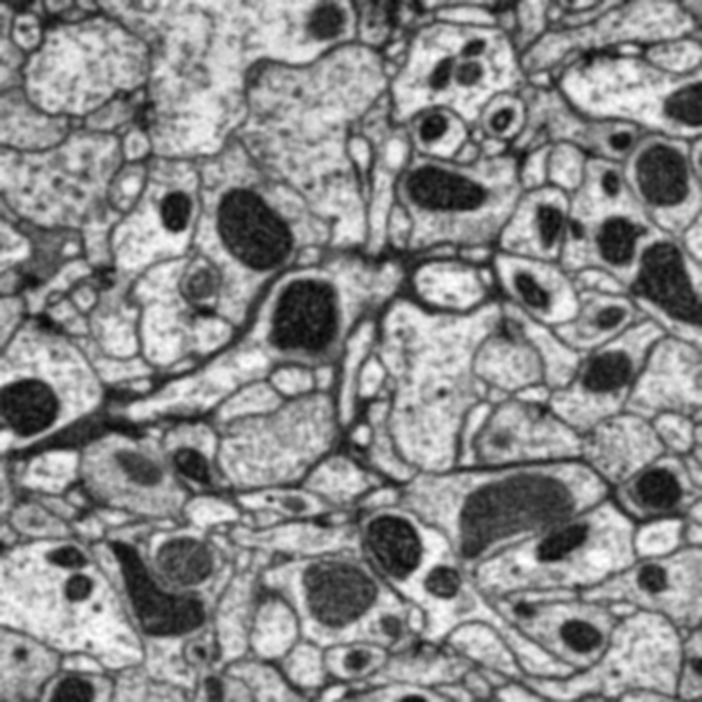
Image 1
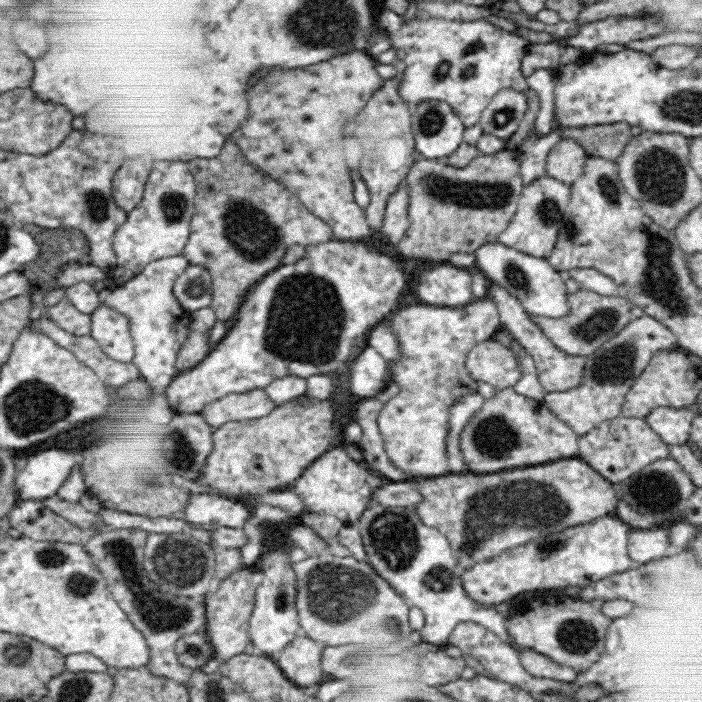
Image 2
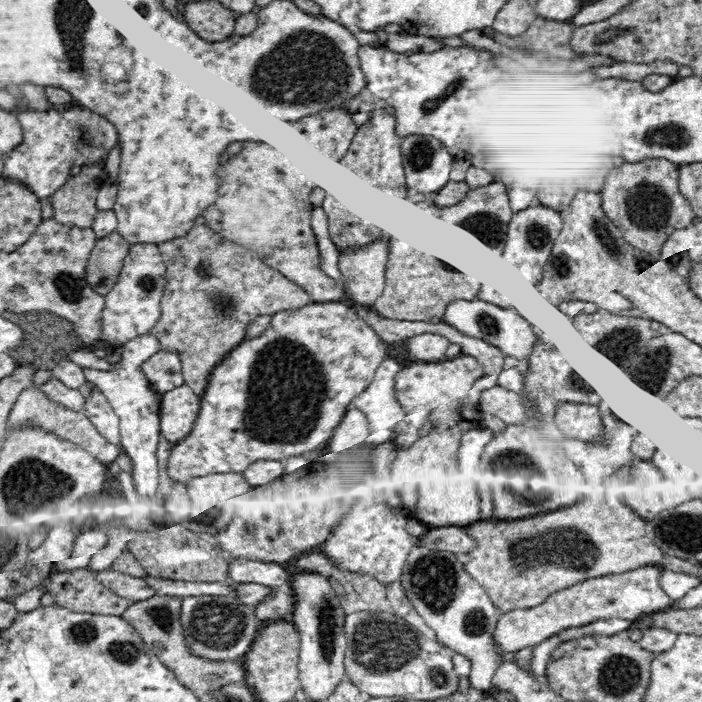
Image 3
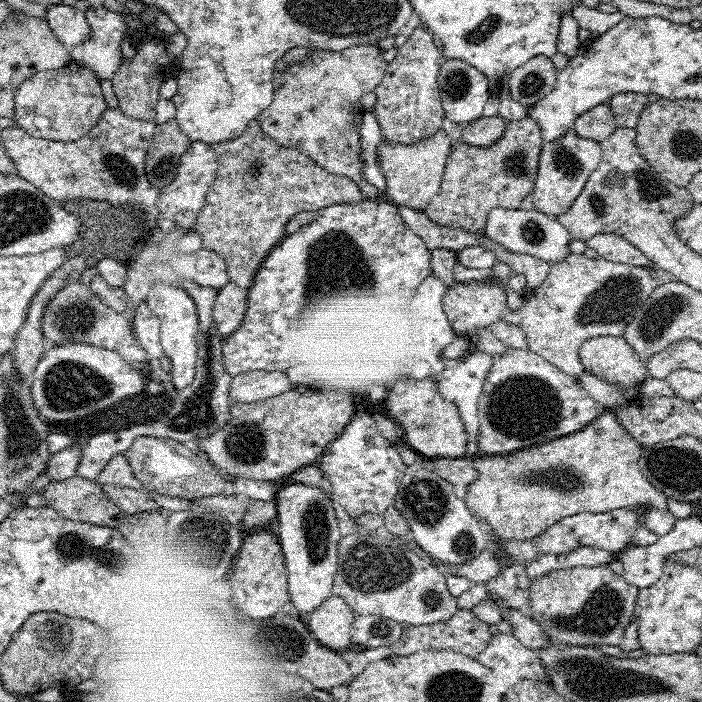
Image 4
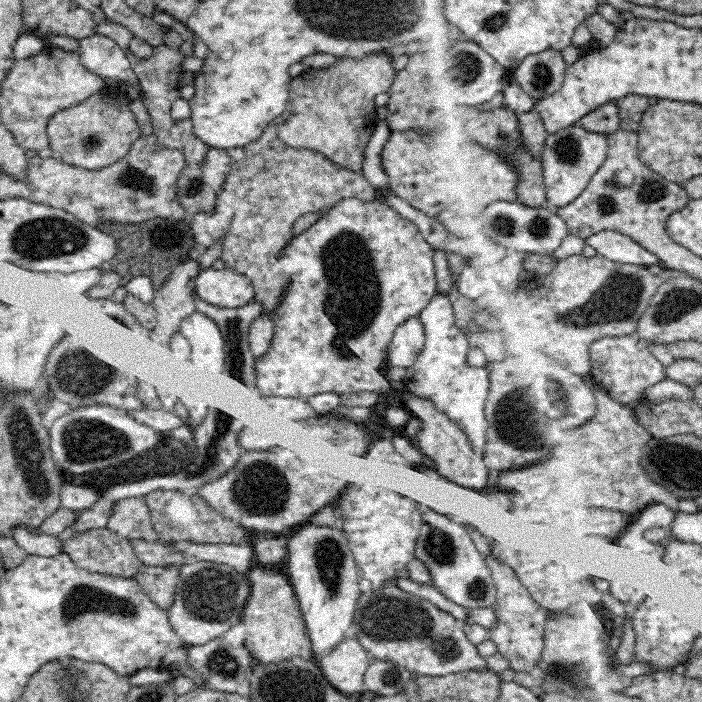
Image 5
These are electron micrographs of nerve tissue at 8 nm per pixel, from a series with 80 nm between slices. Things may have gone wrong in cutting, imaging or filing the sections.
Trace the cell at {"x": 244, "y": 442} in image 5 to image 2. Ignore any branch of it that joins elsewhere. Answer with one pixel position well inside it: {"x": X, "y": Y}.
{"x": 255, "y": 404}

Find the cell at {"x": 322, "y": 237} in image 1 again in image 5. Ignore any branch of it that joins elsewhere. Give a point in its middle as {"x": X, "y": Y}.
{"x": 271, "y": 185}

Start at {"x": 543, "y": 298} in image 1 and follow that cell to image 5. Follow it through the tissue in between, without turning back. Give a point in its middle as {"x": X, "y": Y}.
{"x": 541, "y": 230}

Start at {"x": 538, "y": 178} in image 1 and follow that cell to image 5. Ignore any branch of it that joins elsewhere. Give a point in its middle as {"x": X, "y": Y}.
{"x": 649, "y": 58}

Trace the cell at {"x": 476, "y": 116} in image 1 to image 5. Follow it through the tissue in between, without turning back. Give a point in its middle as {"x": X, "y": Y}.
{"x": 508, "y": 11}

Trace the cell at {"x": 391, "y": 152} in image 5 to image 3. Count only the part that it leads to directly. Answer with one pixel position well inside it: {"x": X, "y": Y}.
{"x": 365, "y": 273}

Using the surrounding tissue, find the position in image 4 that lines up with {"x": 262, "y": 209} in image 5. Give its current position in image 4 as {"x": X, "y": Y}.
{"x": 246, "y": 207}

